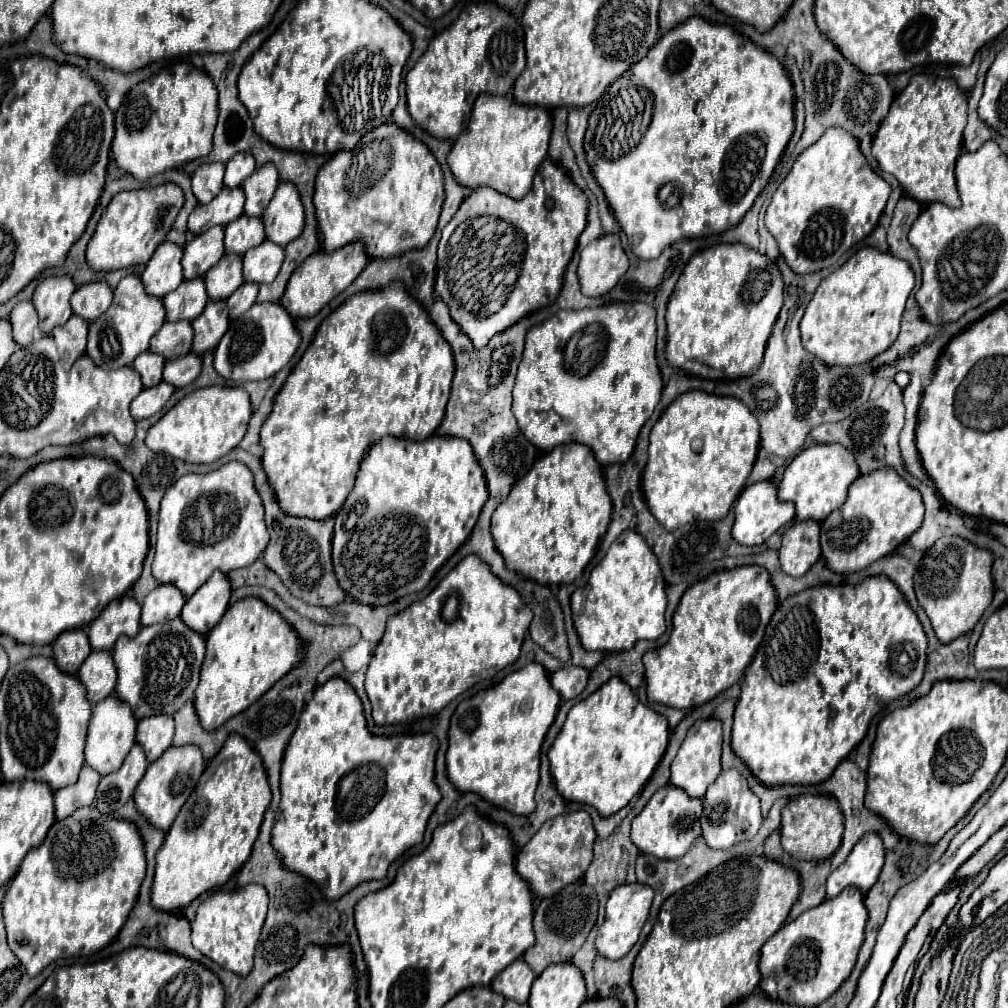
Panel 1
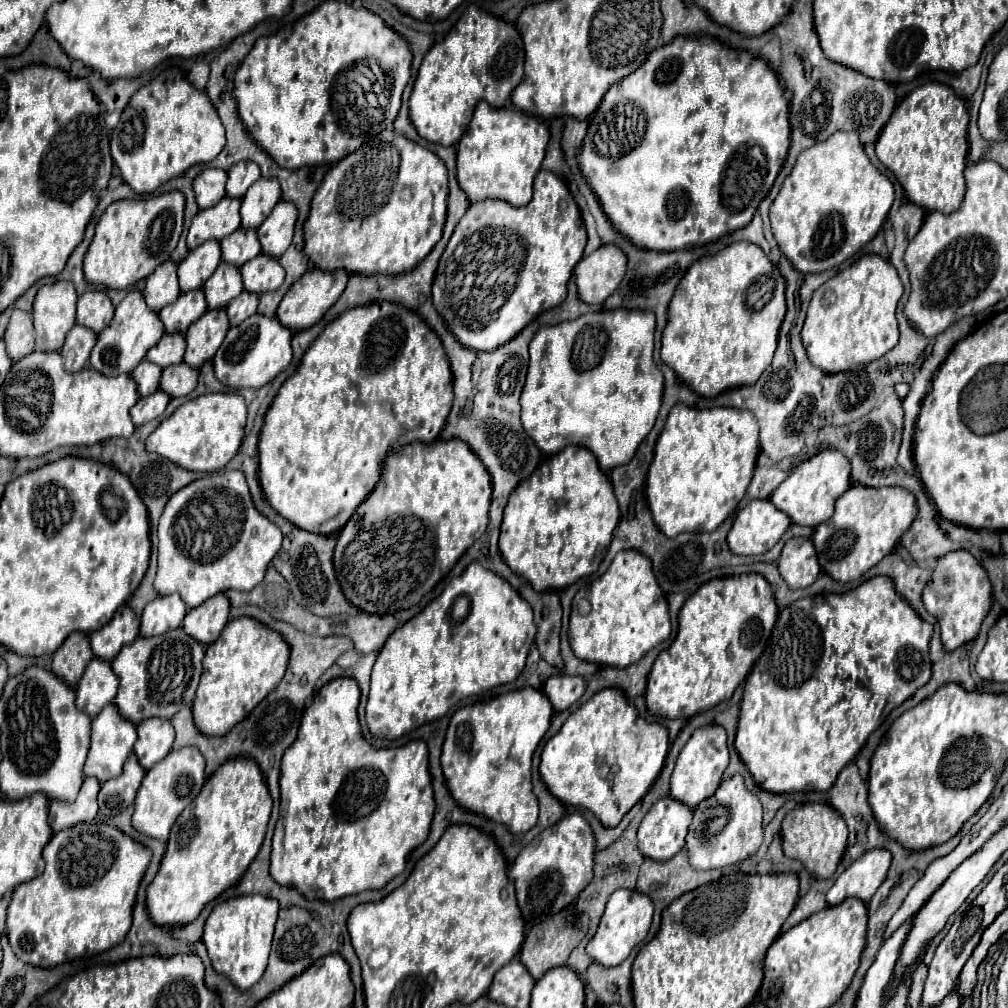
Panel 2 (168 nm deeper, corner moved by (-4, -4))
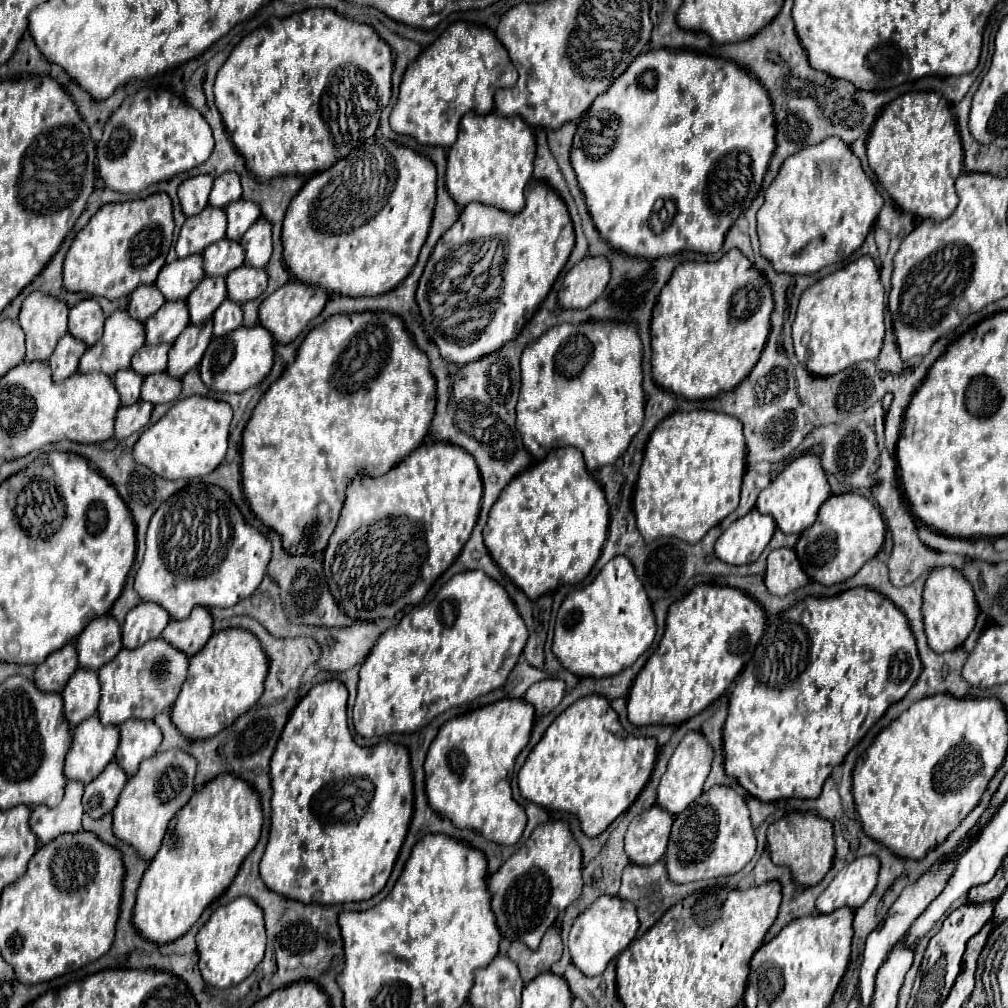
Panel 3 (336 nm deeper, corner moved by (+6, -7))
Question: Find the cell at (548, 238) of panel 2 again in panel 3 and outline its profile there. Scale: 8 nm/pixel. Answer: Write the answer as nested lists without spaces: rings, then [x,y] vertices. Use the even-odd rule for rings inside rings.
[[[532,178],[524,190],[524,196],[526,206],[518,214],[508,214],[478,202],[468,204],[460,218],[438,240],[424,268],[416,302],[424,318],[424,328],[436,342],[442,358],[452,364],[462,366],[474,362],[514,340],[522,326],[540,308],[574,250],[574,226],[560,194],[546,182]]]

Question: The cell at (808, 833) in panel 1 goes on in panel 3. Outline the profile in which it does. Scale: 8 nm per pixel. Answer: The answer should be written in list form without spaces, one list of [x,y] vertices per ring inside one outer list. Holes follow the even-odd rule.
[[[804,812],[786,814],[782,820],[776,820],[768,826],[768,852],[774,864],[788,866],[794,874],[794,880],[802,886],[818,884],[826,872],[832,868],[834,860],[834,836],[832,824]]]

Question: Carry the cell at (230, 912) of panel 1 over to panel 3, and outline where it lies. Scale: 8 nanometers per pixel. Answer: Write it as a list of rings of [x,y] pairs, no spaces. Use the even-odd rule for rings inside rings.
[[[238,896],[230,904],[220,906],[220,908],[214,910],[214,914],[210,916],[210,920],[196,934],[196,944],[198,944],[198,956],[200,956],[198,966],[200,966],[200,972],[202,972],[204,982],[210,984],[210,986],[216,986],[216,988],[238,986],[240,982],[244,982],[252,974],[252,970],[264,958],[266,930],[264,930],[264,912],[262,912],[262,908],[250,896]]]

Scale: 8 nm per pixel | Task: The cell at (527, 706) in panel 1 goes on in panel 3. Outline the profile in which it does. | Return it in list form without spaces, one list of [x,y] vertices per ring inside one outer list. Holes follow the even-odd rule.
[[[506,698],[482,708],[476,708],[468,714],[456,716],[448,722],[444,722],[428,750],[424,770],[426,770],[426,796],[430,806],[448,816],[454,826],[458,828],[472,828],[480,832],[486,840],[492,840],[496,844],[512,846],[520,840],[524,828],[526,828],[526,812],[522,806],[512,798],[512,774],[514,774],[514,762],[516,756],[522,752],[522,748],[528,744],[532,726],[534,726],[536,714],[534,706],[530,706],[522,698]]]

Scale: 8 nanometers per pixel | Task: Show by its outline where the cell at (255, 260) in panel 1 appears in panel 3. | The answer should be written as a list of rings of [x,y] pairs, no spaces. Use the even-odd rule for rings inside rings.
[[[240,266],[238,270],[230,272],[226,276],[226,286],[228,286],[228,298],[234,302],[250,302],[254,298],[258,298],[266,286],[268,286],[268,278],[266,278],[266,270],[254,270],[250,266]]]

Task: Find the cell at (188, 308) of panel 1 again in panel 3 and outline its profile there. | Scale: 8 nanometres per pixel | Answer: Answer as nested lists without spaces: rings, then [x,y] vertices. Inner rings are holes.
[[[186,300],[166,302],[154,316],[144,322],[146,344],[172,344],[180,332],[190,324],[190,312]]]

